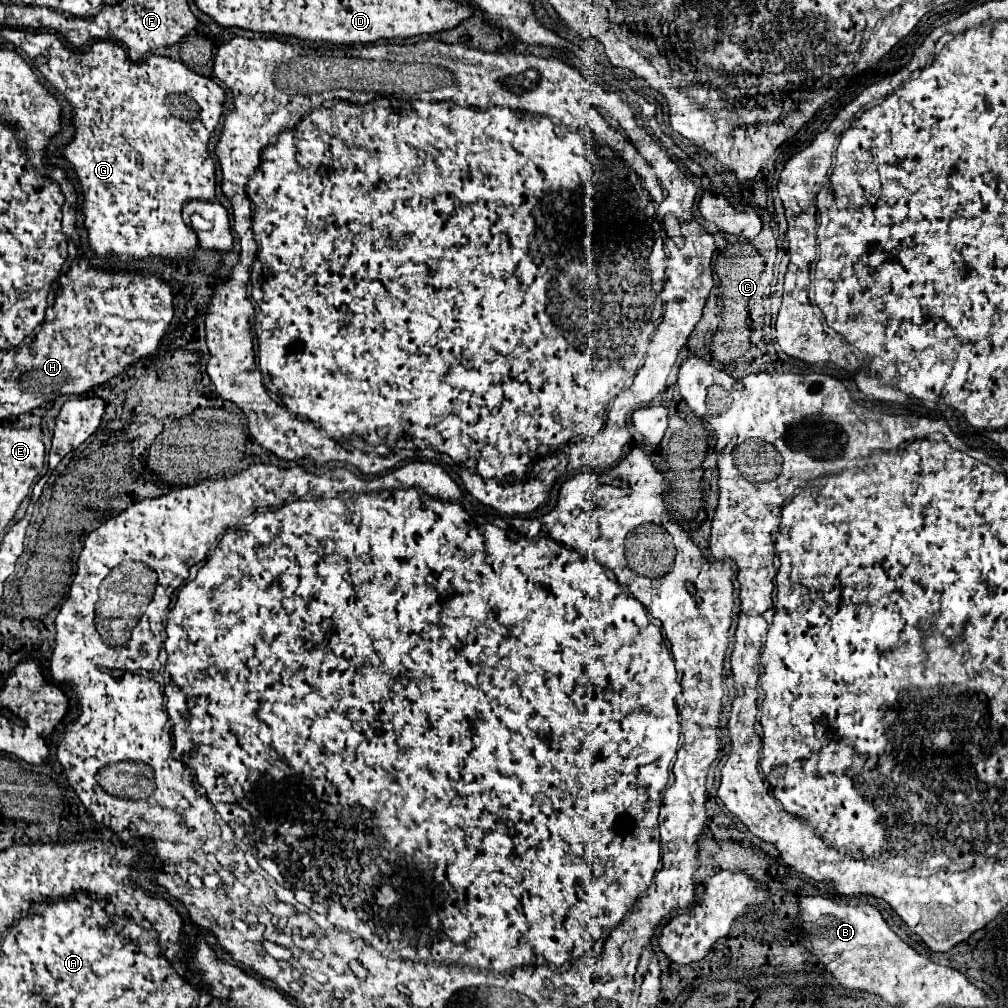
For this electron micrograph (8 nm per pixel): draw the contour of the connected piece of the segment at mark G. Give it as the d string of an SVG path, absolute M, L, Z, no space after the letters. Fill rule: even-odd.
M44 33L44 41L10 41L14 45L18 45L28 57L30 61L34 61L36 69L44 75L44 79L58 91L64 95L64 99L70 103L72 107L72 125L74 125L74 137L70 139L68 145L60 147L60 157L64 157L76 171L78 181L82 185L82 213L84 213L84 227L88 231L88 243L94 255L98 257L116 257L120 261L140 261L146 257L162 257L168 261L196 261L200 243L198 237L192 228L182 221L182 207L186 201L190 199L202 199L202 201L214 201L214 187L216 187L216 177L214 177L214 161L208 155L208 141L210 135L214 133L216 125L222 119L222 111L224 111L224 101L226 101L226 93L220 85L216 85L210 77L204 77L196 71L192 71L188 65L184 65L182 61L174 61L170 57L160 57L160 55L152 55L146 61L134 63L130 57L126 57L124 49L116 43L110 41L98 41L94 43L88 51L70 51L62 45L62 41L52 35L52 33Z

